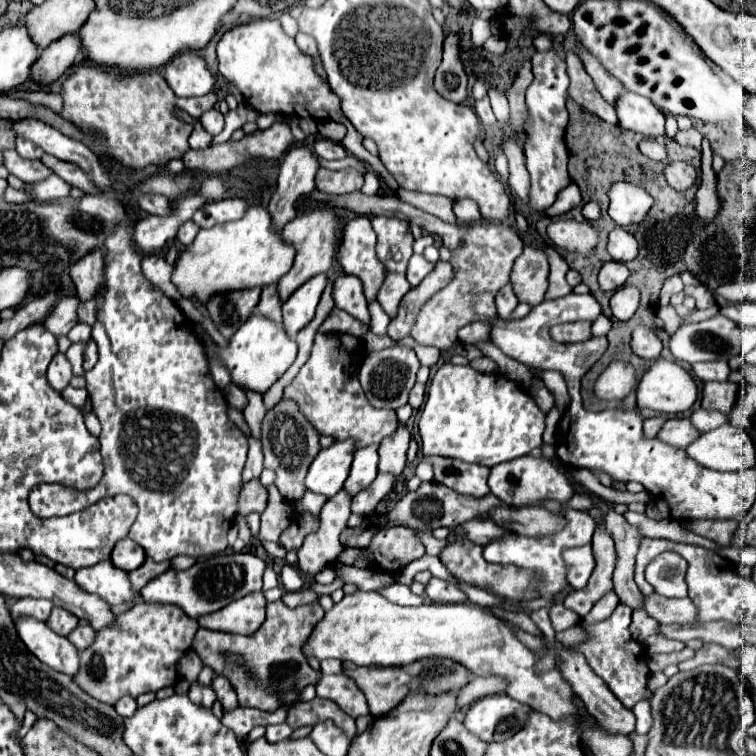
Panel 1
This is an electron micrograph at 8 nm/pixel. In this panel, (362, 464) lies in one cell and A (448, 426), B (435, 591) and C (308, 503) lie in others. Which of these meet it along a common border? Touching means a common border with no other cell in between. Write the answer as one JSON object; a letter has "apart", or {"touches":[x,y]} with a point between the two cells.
{"A":"apart","B":"apart","C":"apart"}

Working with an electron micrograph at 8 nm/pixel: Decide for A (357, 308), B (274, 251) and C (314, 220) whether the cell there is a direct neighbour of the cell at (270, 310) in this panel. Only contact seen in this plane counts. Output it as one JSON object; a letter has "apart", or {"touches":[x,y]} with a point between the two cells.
{"A":"apart","B":{"touches":[268,285]},"C":{"touches":[277,294]}}

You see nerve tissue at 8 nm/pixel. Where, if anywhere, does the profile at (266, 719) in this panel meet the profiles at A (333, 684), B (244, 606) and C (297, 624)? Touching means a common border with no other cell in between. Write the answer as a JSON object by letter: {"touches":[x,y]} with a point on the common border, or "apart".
{"A":"apart","B":"apart","C":{"touches":[259,708]}}

